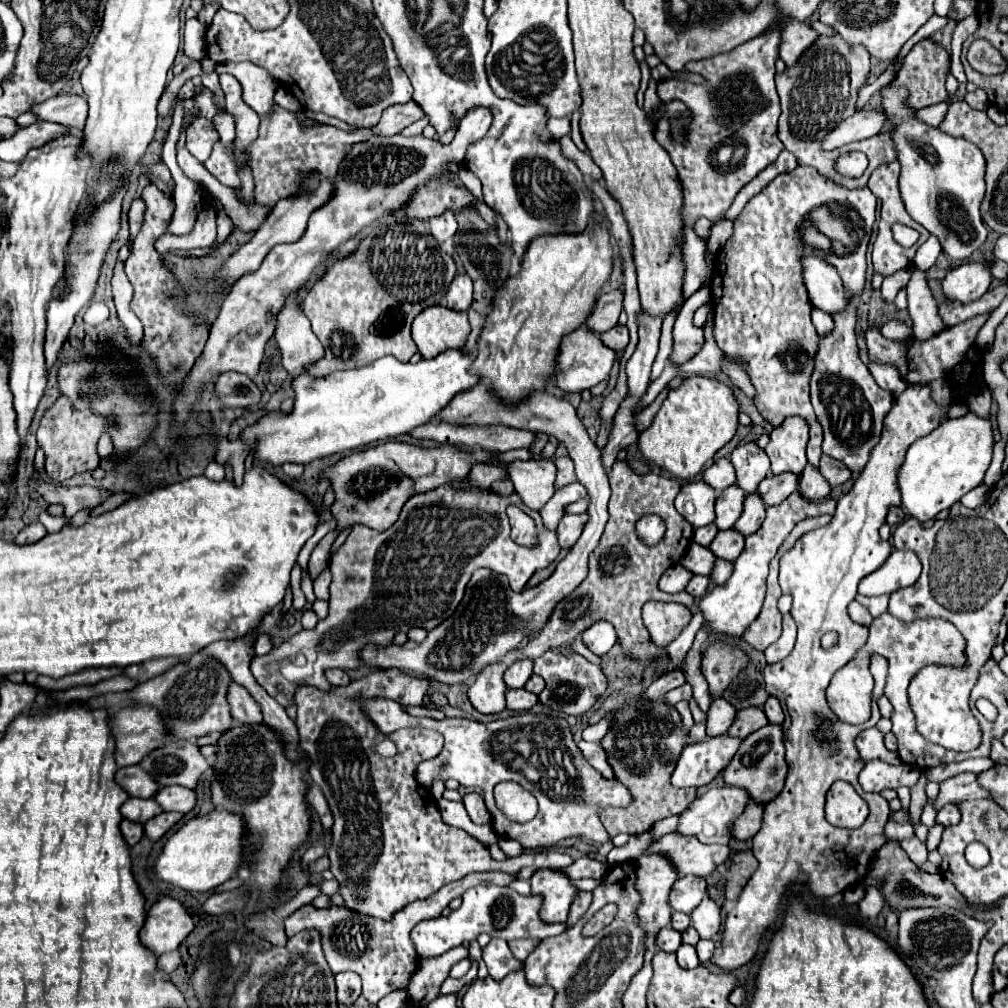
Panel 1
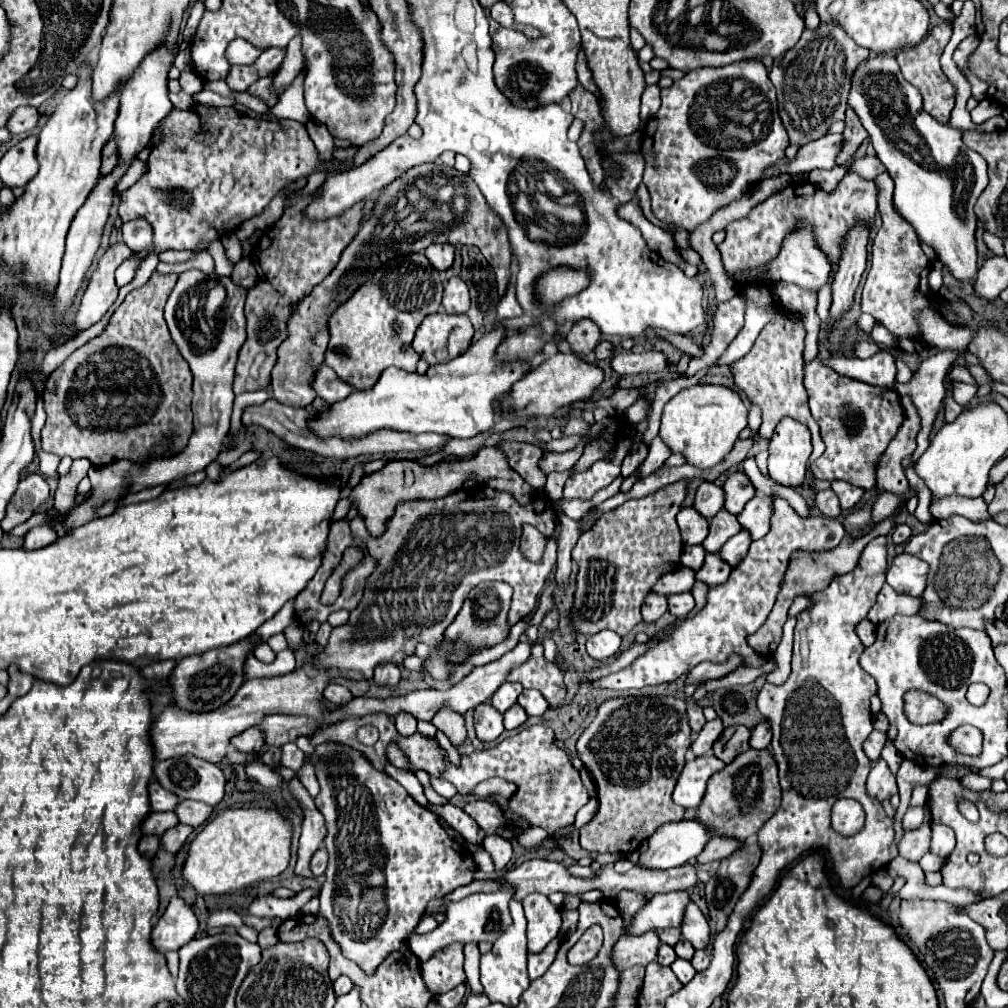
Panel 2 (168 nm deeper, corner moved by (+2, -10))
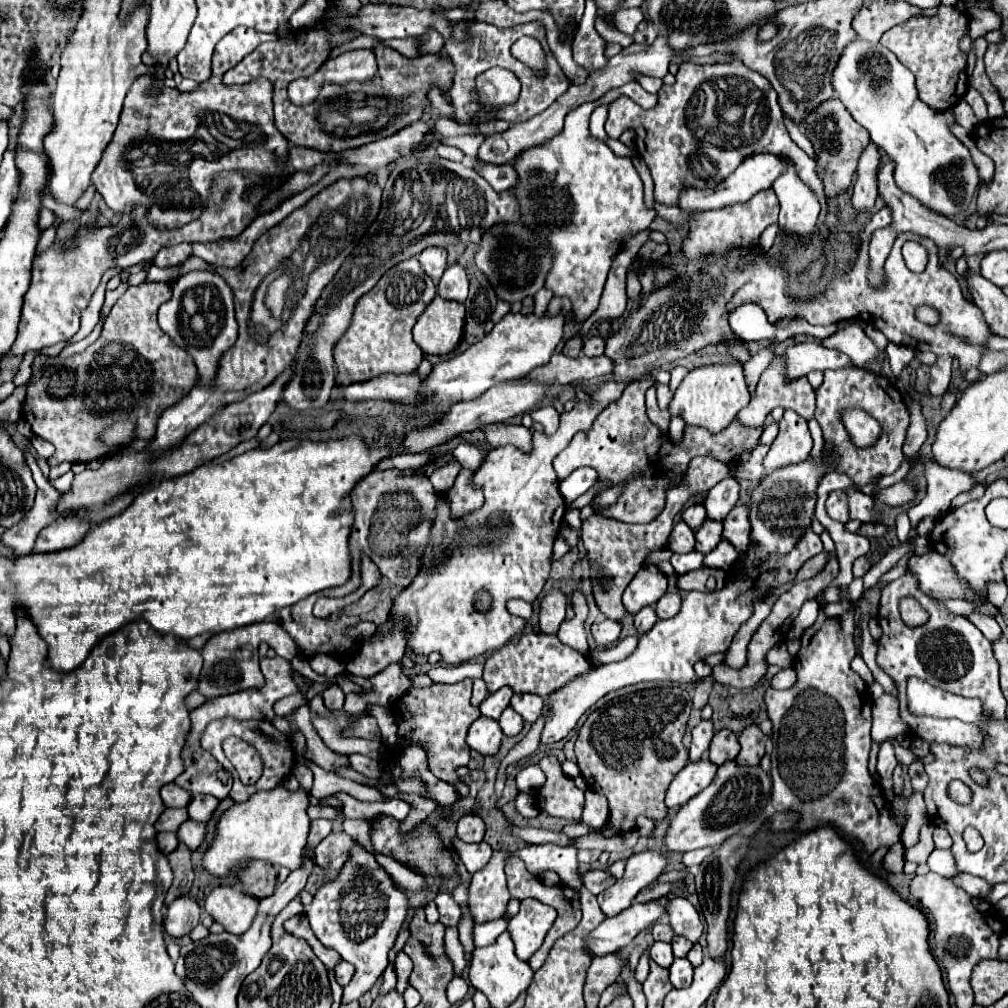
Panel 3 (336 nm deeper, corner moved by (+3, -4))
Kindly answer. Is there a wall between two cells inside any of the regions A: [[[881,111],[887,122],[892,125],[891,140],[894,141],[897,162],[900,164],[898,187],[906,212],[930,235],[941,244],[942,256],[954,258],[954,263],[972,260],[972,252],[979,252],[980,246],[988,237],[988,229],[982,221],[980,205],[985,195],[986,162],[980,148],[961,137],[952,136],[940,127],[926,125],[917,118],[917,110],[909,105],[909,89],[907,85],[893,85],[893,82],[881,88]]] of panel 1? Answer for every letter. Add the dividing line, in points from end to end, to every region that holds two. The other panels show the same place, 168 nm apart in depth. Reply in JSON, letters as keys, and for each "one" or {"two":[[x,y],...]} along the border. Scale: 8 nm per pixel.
{"A":"one"}

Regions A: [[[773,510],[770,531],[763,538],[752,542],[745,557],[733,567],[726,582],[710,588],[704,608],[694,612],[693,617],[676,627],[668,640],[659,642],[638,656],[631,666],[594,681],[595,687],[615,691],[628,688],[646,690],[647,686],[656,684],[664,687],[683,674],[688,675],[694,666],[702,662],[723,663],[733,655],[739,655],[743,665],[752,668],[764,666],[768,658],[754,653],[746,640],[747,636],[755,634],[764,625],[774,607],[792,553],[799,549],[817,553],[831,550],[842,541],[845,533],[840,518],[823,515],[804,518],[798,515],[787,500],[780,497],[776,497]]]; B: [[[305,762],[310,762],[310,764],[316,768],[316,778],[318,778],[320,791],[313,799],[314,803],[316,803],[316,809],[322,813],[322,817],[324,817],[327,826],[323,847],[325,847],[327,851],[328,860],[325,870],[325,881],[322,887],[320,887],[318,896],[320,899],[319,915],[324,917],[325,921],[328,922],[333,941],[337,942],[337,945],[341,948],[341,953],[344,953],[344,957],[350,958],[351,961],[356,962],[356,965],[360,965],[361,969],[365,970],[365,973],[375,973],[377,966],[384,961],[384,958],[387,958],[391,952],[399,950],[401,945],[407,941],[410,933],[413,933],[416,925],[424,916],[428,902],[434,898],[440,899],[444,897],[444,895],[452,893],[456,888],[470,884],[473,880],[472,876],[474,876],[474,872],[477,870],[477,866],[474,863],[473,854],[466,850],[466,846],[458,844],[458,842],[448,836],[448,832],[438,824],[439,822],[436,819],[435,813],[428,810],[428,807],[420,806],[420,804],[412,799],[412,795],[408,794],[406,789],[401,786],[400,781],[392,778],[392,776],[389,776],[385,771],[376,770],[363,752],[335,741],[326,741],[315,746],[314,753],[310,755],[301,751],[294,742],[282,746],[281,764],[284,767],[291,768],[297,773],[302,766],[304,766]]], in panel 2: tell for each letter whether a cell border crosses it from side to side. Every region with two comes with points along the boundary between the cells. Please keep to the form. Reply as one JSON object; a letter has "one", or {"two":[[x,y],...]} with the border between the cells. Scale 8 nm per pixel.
{"A":"one","B":"one"}

